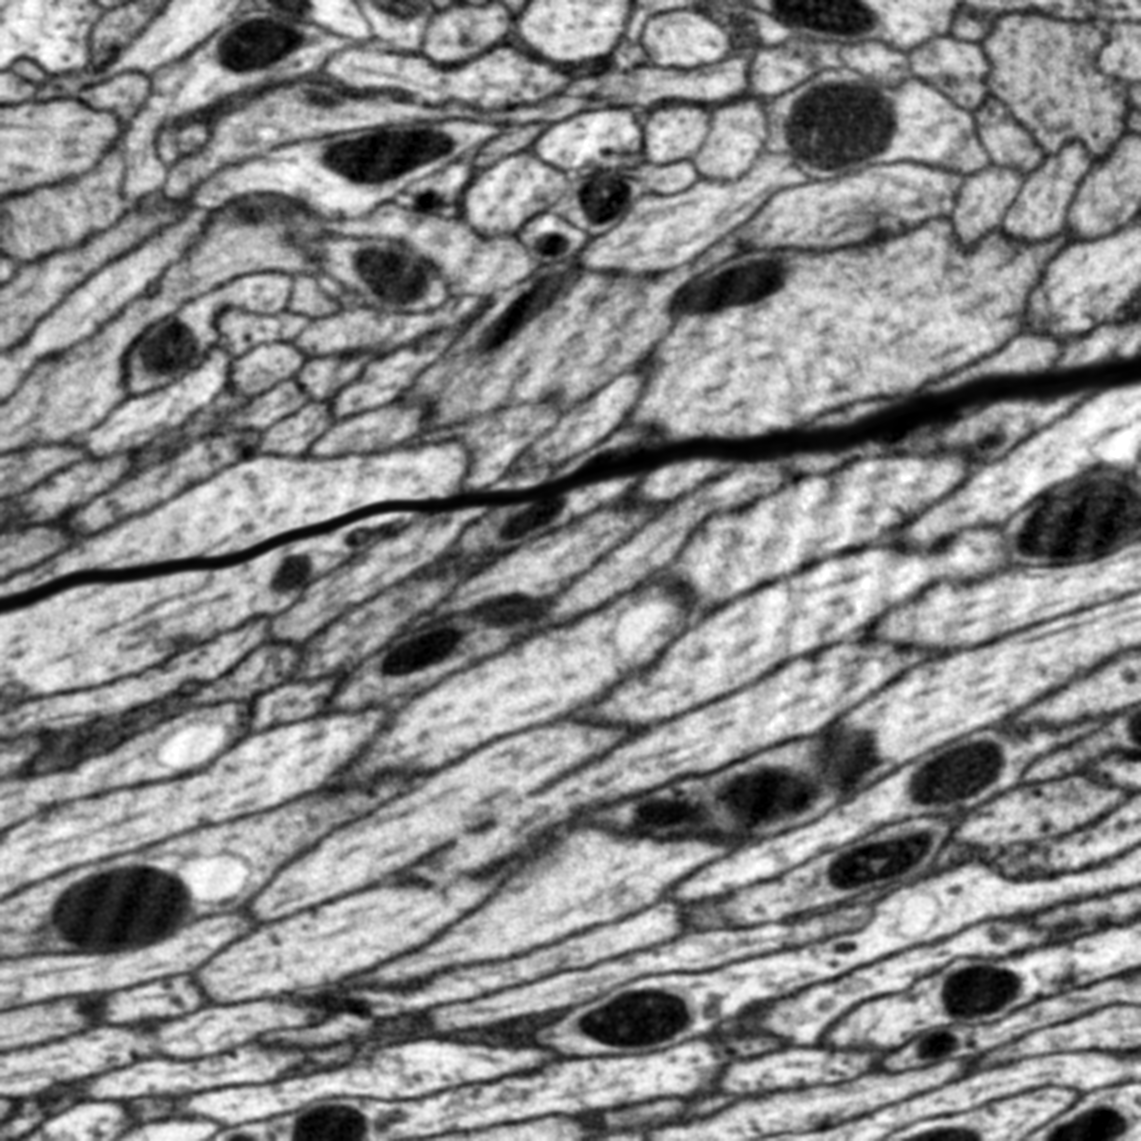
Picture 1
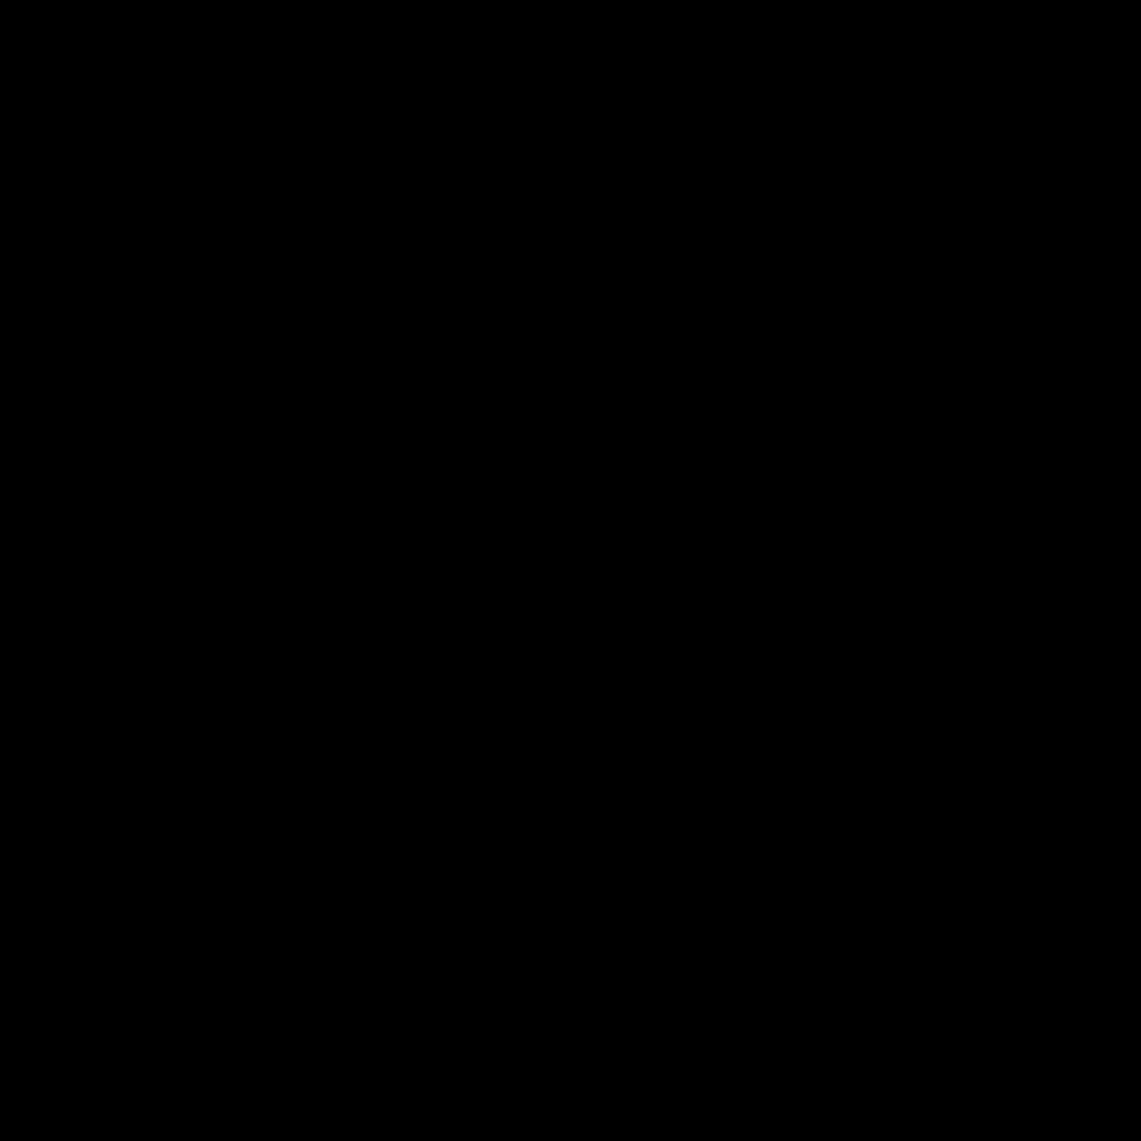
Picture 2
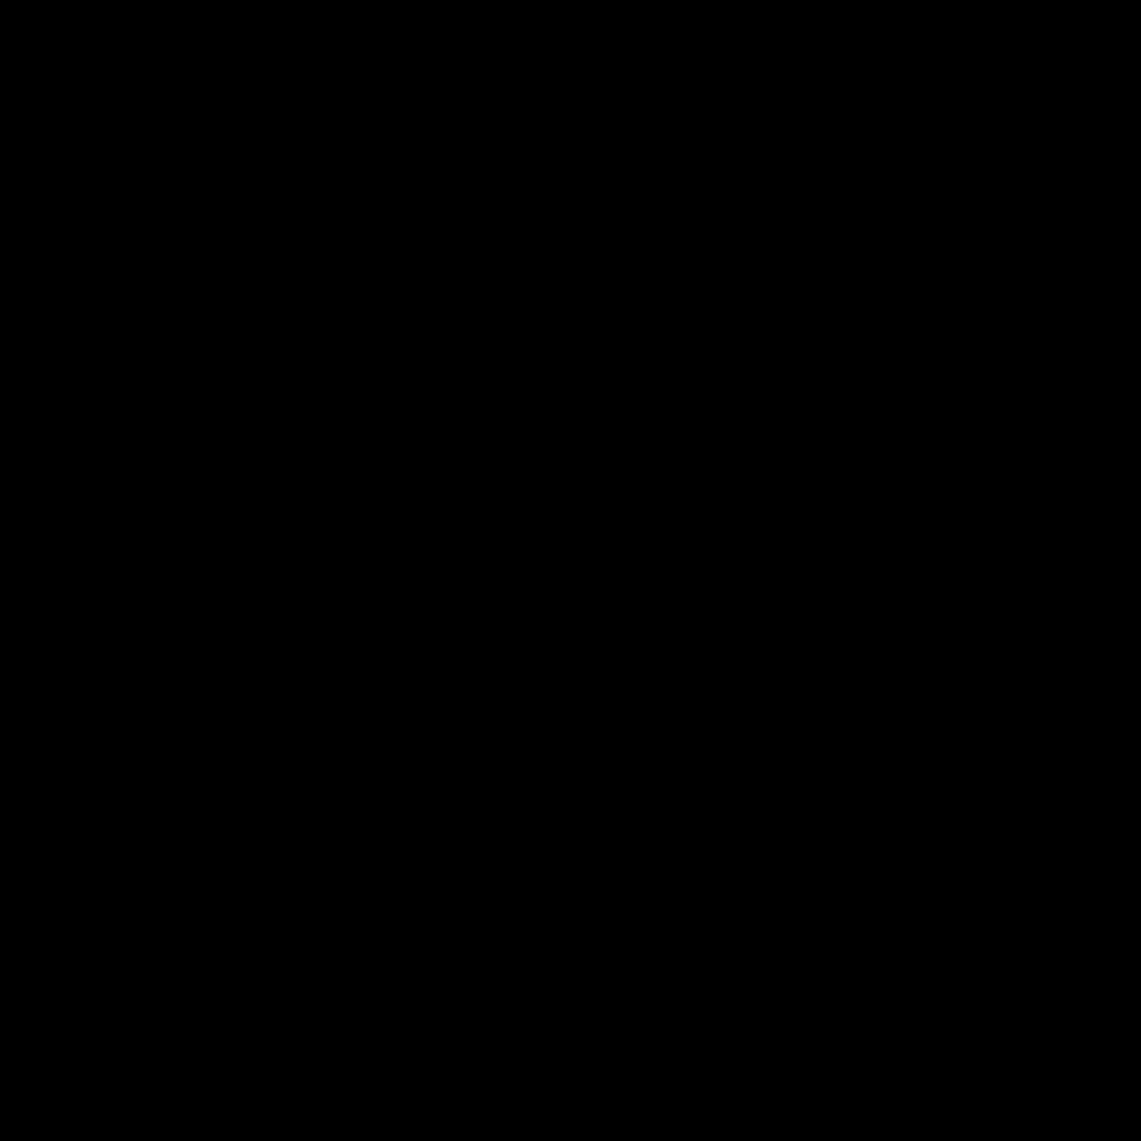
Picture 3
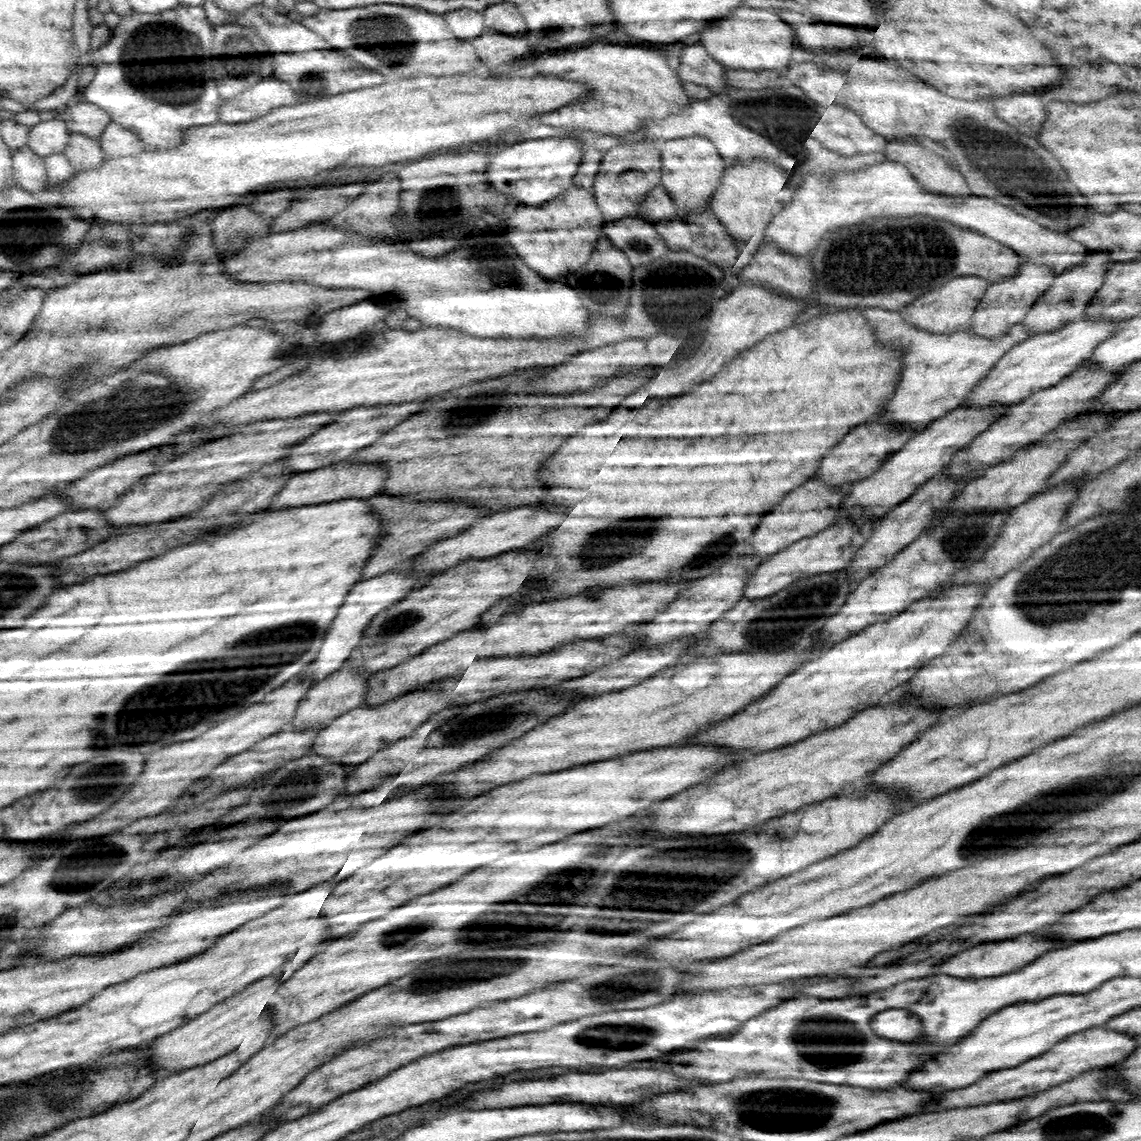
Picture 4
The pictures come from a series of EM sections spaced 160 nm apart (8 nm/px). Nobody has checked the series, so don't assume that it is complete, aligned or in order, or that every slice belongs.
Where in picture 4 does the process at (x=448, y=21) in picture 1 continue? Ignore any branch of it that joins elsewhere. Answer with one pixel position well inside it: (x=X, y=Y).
(x=494, y=50)

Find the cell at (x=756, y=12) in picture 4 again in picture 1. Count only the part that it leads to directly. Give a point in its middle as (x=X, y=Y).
(x=687, y=40)

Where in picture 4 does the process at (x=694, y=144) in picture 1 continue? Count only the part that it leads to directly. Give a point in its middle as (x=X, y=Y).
(x=689, y=170)

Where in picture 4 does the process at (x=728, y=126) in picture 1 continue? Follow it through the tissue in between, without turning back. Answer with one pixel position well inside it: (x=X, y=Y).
(x=750, y=193)

